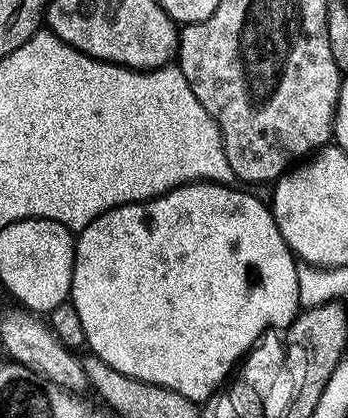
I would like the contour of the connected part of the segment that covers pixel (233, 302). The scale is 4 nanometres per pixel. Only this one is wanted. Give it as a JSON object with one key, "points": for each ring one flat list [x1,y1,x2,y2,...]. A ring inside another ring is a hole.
{"points":[[212,182,184,184,181,188,173,188,170,192,156,196,154,200,109,208,99,218,91,221,86,228,80,229,73,250,71,303,75,306,75,310,79,310,79,318,83,321,85,343,92,355,107,362,107,366,119,370,119,374,148,384,158,384,167,390,175,390,183,394,183,398,202,402,201,400,207,399,209,395,212,397,226,383,227,377,234,371,238,361,264,337,266,332,273,329,288,329,289,325,297,319,302,298,297,277,298,267,298,261,287,246,283,234,279,234,273,209,266,201,264,204,259,197,252,196,249,192,240,192,237,186]]}

